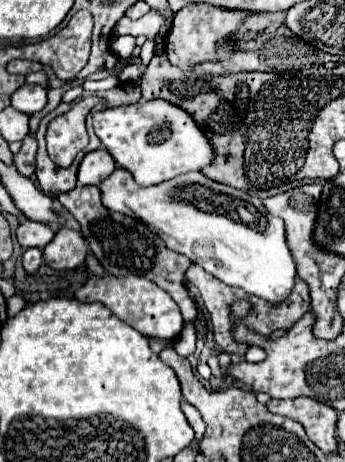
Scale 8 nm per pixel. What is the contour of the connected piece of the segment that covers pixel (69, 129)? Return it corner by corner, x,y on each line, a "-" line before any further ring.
81,98
67,114
57,116
49,126
47,126
47,154
57,162
57,166
71,166
75,160
77,152
81,152
89,138
85,130
85,118
91,112
95,104
99,104
99,98

